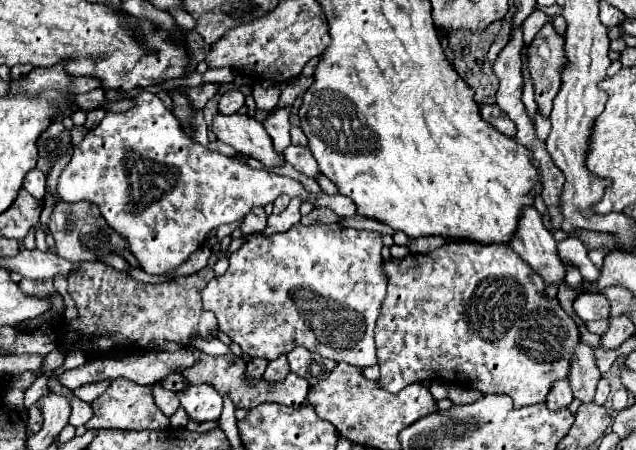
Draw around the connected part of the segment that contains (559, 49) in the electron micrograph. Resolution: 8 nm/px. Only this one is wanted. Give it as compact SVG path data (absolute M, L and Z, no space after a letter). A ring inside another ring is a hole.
M552 18L546 22L546 26L542 26L542 30L528 46L528 60L528 70L536 92L536 104L540 112L548 116L552 110L552 100L562 84L562 72L568 64L564 52L564 36L554 30Z

